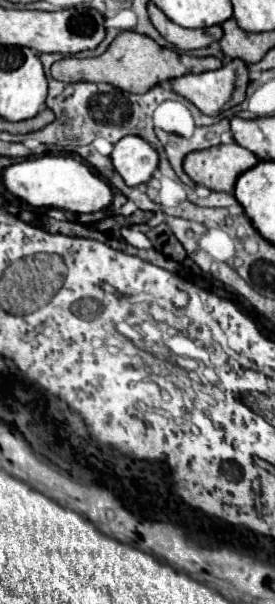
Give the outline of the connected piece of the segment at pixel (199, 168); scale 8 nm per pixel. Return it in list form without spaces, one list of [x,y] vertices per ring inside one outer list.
[[[219,144],[185,156],[183,170],[193,182],[215,192],[233,192],[239,174],[257,164],[257,156],[239,144]]]

